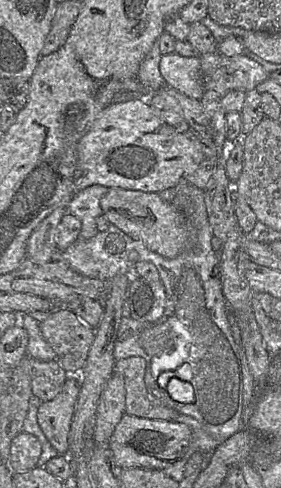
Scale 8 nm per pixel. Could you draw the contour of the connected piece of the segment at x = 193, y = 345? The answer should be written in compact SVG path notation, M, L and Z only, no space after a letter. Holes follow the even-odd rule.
M182 179L176 186L176 195L172 201L172 204L176 207L176 209L181 213L183 219L184 219L184 225L187 231L187 242L183 250L174 258L166 258L159 253L156 253L150 249L148 249L145 244L142 241L134 240L124 232L122 232L120 229L115 227L114 225L110 225L108 228L108 231L112 234L112 236L107 236L105 238L105 248L109 254L114 254L117 252L121 252L124 249L128 250L128 253L131 255L138 255L139 259L141 261L147 261L149 263L152 263L159 272L159 277L163 282L163 285L165 287L165 295L166 295L166 303L165 303L165 309L162 314L162 316L153 322L143 322L143 321L137 321L130 317L122 316L120 319L119 327L116 334L116 339L114 342L113 347L113 358L115 361L118 361L120 359L124 359L127 357L141 357L145 361L145 374L144 379L146 380L146 386L148 386L149 394L152 394L156 398L158 398L162 405L166 407L171 407L176 409L179 414L186 415L194 418L197 420L203 427L203 429L208 432L215 440L219 442L219 444L226 441L228 438L230 438L235 433L242 430L242 420L246 416L245 415L245 409L244 409L244 400L243 395L237 395L235 390L241 389L241 385L239 383L242 383L242 373L241 373L241 352L239 346L236 344L236 342L233 339L231 330L230 330L230 324L228 321L228 315L227 315L227 302L224 298L224 295L222 293L222 287L221 287L221 281L220 277L217 276L218 270L219 270L219 261L220 256L219 254L215 253L211 247L211 240L213 237L211 226L209 224L208 220L208 214L205 204L205 191L203 189L197 188L196 186L192 185L185 179ZM159 375L161 375L161 382L164 380L168 381L171 377L176 377L184 382L188 382L192 385L194 389L195 394L195 401L192 404L183 404L180 402L174 401L169 394L167 393L166 389L163 389L159 385Z

